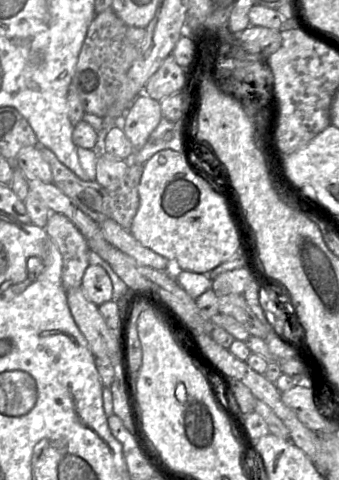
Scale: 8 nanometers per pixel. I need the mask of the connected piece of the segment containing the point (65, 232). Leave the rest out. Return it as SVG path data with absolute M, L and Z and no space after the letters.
M51 213L46 233L54 241L62 255L62 286L65 291L81 287L82 278L89 263L87 240L64 215Z

